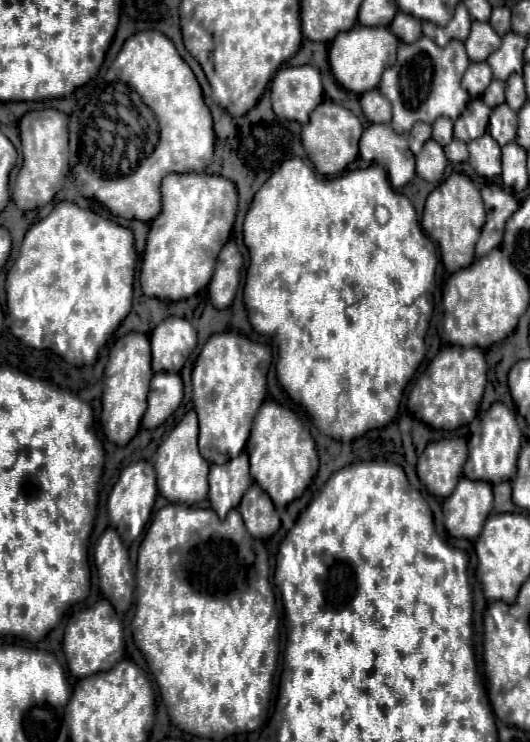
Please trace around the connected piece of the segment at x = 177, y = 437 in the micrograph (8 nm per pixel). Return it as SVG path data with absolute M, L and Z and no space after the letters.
M188 412L182 422L168 434L168 438L156 450L156 476L158 492L174 504L196 504L208 496L208 468L210 464L198 452L198 418L196 412Z

